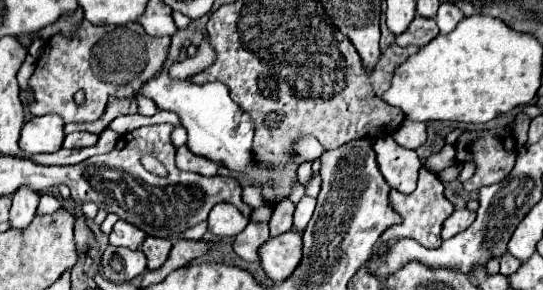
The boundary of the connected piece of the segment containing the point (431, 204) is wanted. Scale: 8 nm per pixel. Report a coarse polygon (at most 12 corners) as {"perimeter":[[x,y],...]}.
{"perimeter":[[422,167],[418,187],[390,189],[402,223],[380,237],[412,237],[436,249],[442,221],[454,205],[436,173]]}

